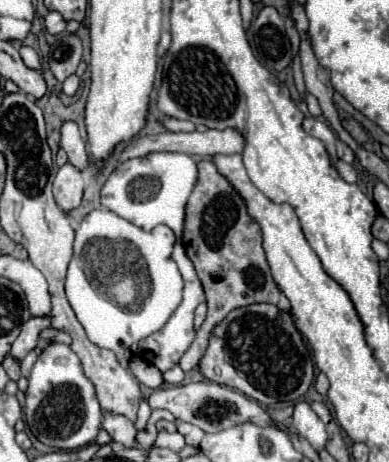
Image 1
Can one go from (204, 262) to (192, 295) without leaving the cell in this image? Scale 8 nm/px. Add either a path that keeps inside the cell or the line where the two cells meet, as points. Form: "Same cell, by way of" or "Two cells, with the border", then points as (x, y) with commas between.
Two cells, with the border (182, 235), (187, 256), (191, 259), (197, 271), (197, 276), (201, 281), (206, 296), (206, 303)

